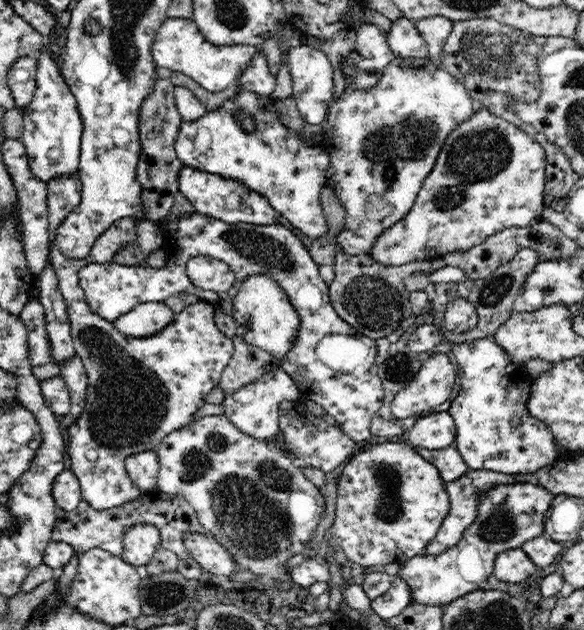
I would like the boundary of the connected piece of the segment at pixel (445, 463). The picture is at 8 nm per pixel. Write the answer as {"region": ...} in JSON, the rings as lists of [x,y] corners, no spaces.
{"region":[[[408,439],[404,445],[410,446],[423,456],[430,464],[434,464],[439,469],[439,475],[447,483],[460,479],[467,474],[468,465],[464,462],[463,456],[454,446],[441,448],[438,451],[426,450],[422,447],[415,447]]]}

